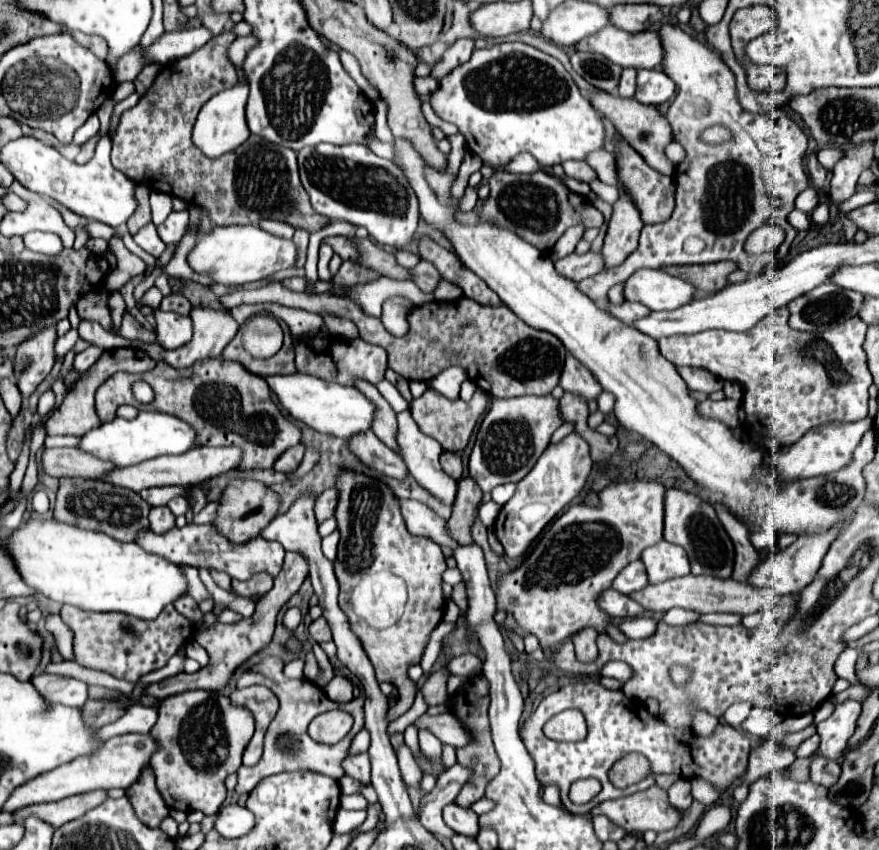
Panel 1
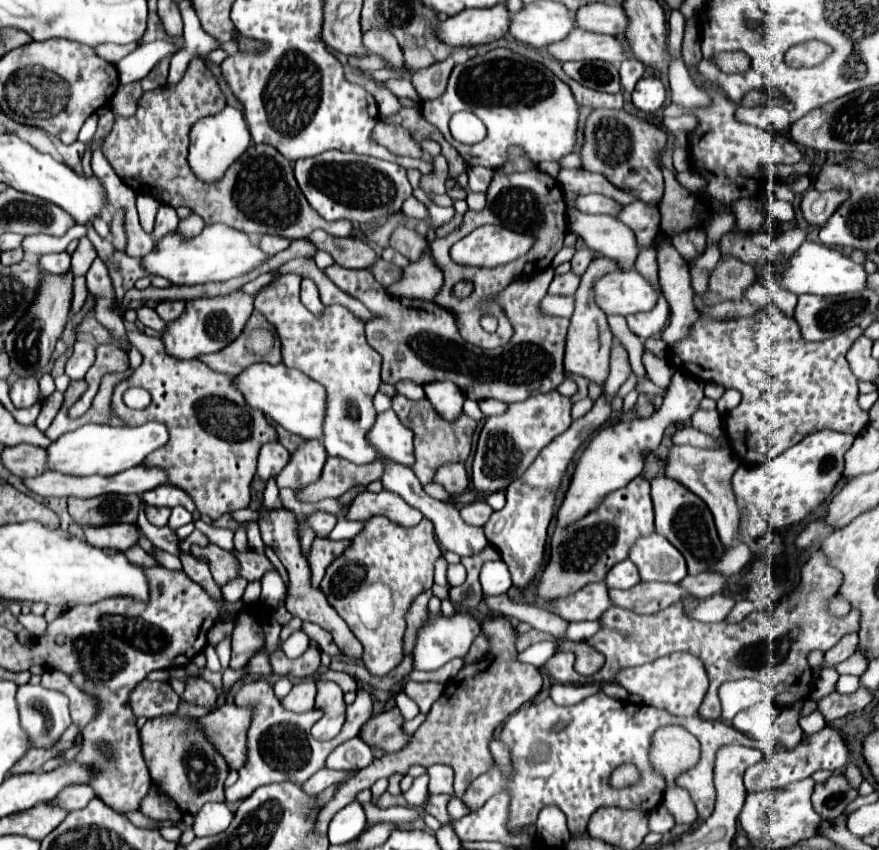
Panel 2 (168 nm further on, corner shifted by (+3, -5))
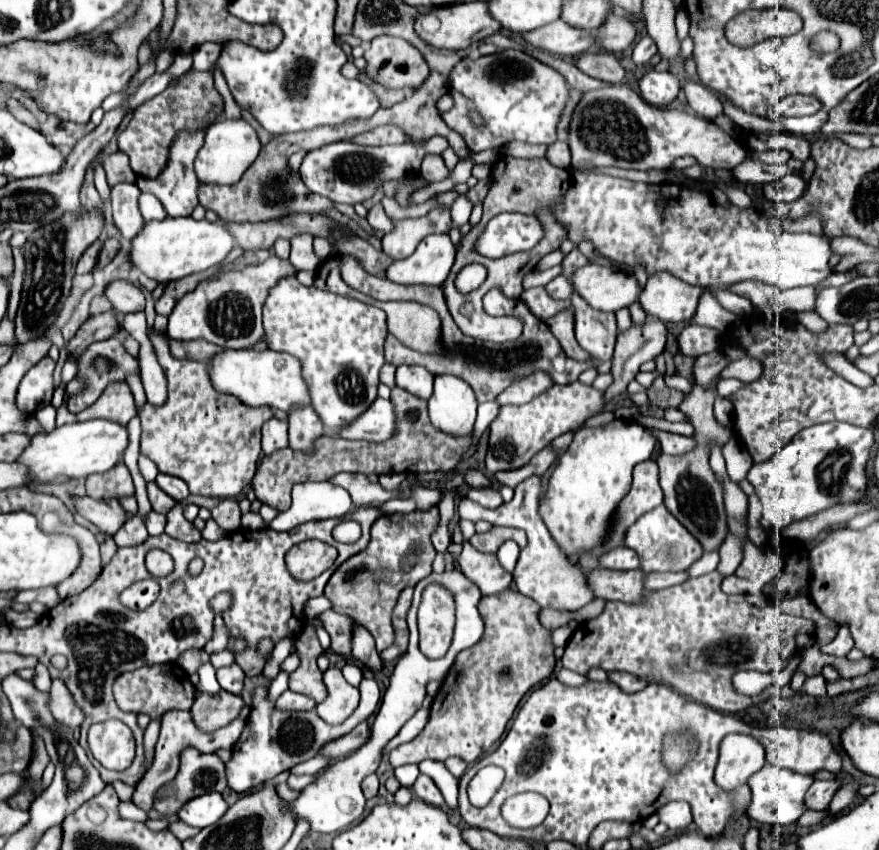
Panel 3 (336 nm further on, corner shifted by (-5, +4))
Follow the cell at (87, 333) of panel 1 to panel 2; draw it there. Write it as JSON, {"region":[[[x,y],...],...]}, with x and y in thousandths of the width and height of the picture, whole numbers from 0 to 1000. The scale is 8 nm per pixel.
{"region":[[[102,396],[86,399],[84,415],[75,427],[75,441],[82,448],[93,448],[98,436],[105,432],[107,422],[109,422],[109,404],[107,404],[107,399],[102,399]]]}

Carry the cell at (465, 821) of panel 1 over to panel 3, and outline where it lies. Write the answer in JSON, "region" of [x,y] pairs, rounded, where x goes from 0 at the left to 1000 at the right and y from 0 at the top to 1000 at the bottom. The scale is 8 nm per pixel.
{"region":[[[478,911],[478,913],[473,915],[473,920],[469,922],[469,932],[471,932],[478,941],[482,941],[482,944],[487,944],[487,946],[491,946],[491,948],[498,948],[498,951],[505,948],[505,939],[503,939],[498,925],[496,925],[487,913],[482,913],[482,911]]]}

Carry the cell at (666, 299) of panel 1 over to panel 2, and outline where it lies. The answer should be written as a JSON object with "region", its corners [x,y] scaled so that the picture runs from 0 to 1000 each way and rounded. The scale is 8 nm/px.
{"region":[[[724,316],[699,319],[678,333],[680,361],[689,371],[719,371],[739,366],[751,352],[751,340],[730,326]]]}

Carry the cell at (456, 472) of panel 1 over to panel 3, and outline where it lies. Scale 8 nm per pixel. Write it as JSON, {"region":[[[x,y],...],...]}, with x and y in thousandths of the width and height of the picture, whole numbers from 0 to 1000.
{"region":[[[535,553],[535,555],[530,558],[530,567],[532,567],[537,574],[551,574],[551,572],[557,572],[557,569],[560,569],[560,565],[557,565],[553,558],[548,558],[546,553]]]}

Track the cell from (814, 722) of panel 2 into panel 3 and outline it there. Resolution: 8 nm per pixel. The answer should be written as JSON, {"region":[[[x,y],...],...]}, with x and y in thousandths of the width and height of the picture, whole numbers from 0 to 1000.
{"region":[[[935,793],[928,795],[919,795],[915,802],[915,812],[917,816],[926,819],[926,821],[937,821],[940,819],[940,800]]]}

